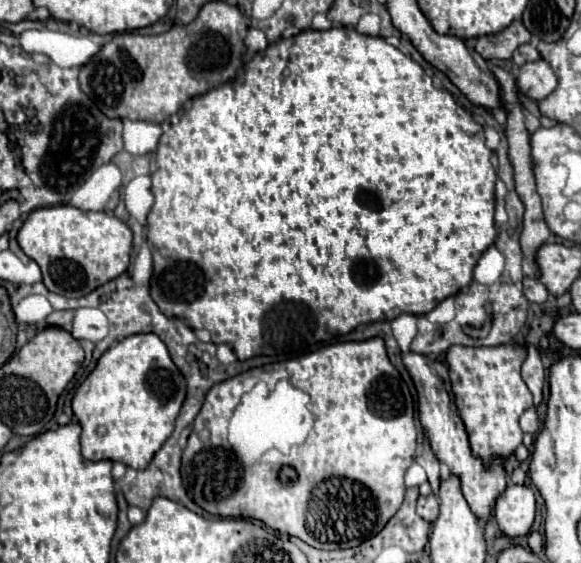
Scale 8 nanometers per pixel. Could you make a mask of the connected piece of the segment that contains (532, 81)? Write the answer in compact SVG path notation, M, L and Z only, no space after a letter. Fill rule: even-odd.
M545 60L527 62L519 68L517 88L527 98L541 102L543 98L547 98L547 94L551 94L555 90L555 86L557 86L557 76Z

